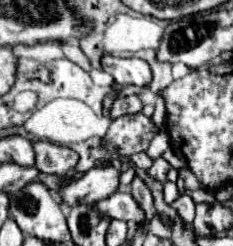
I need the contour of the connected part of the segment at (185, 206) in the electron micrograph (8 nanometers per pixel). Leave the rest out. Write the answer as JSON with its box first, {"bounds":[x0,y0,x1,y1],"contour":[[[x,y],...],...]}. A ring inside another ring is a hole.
{"bounds":[173,196,195,224],"contour":[[[179,196],[175,202],[173,202],[173,208],[179,212],[179,216],[191,224],[193,218],[195,218],[195,202],[189,198],[189,196]]]}

